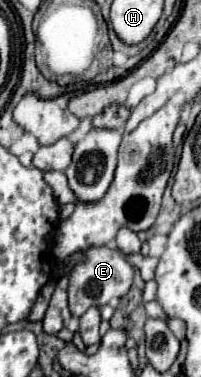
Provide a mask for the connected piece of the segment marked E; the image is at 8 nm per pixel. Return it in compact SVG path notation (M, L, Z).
M107 246L87 248L83 256L85 260L77 262L69 272L67 294L69 294L69 310L73 316L81 316L89 306L103 306L111 298L125 296L133 284L133 268L119 250Z

